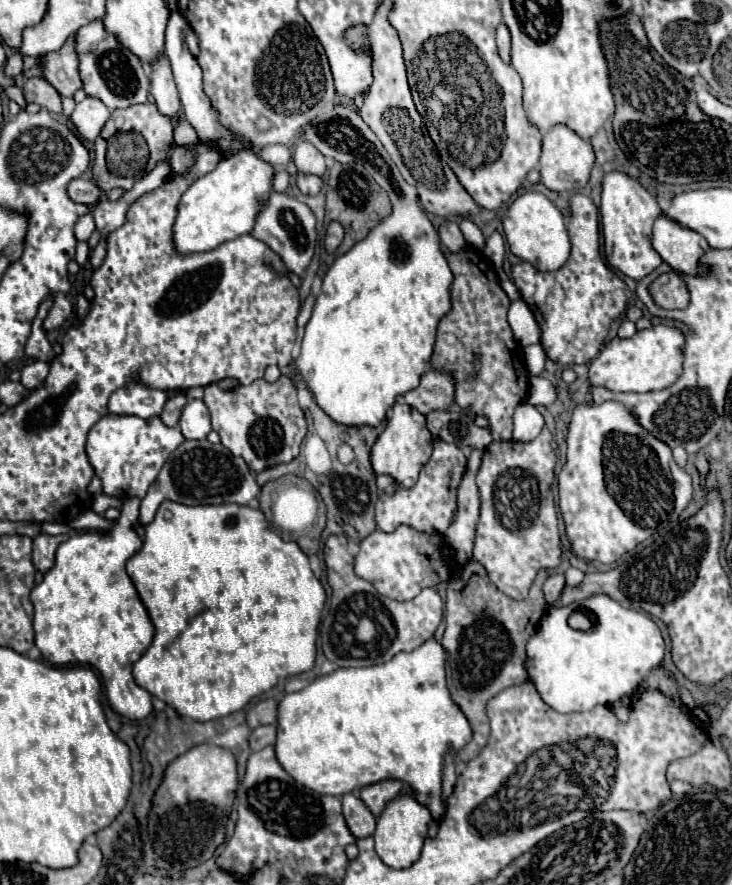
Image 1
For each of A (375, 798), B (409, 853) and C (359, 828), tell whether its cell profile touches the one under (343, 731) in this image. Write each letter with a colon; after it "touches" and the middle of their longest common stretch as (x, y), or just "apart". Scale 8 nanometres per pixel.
A: touches (381, 780)
B: touches (423, 805)
C: touches (348, 793)

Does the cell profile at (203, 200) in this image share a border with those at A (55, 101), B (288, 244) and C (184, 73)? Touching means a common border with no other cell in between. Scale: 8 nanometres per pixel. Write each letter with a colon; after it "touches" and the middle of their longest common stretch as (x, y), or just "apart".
A: apart
B: touches (259, 211)
C: touches (238, 151)

